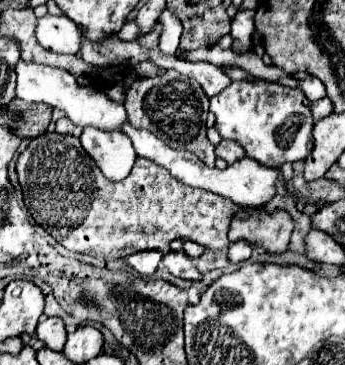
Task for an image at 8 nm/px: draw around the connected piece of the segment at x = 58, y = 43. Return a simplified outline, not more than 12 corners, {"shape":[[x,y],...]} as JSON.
{"shape":[[66,16],[38,18],[36,40],[50,52],[80,50]]}

